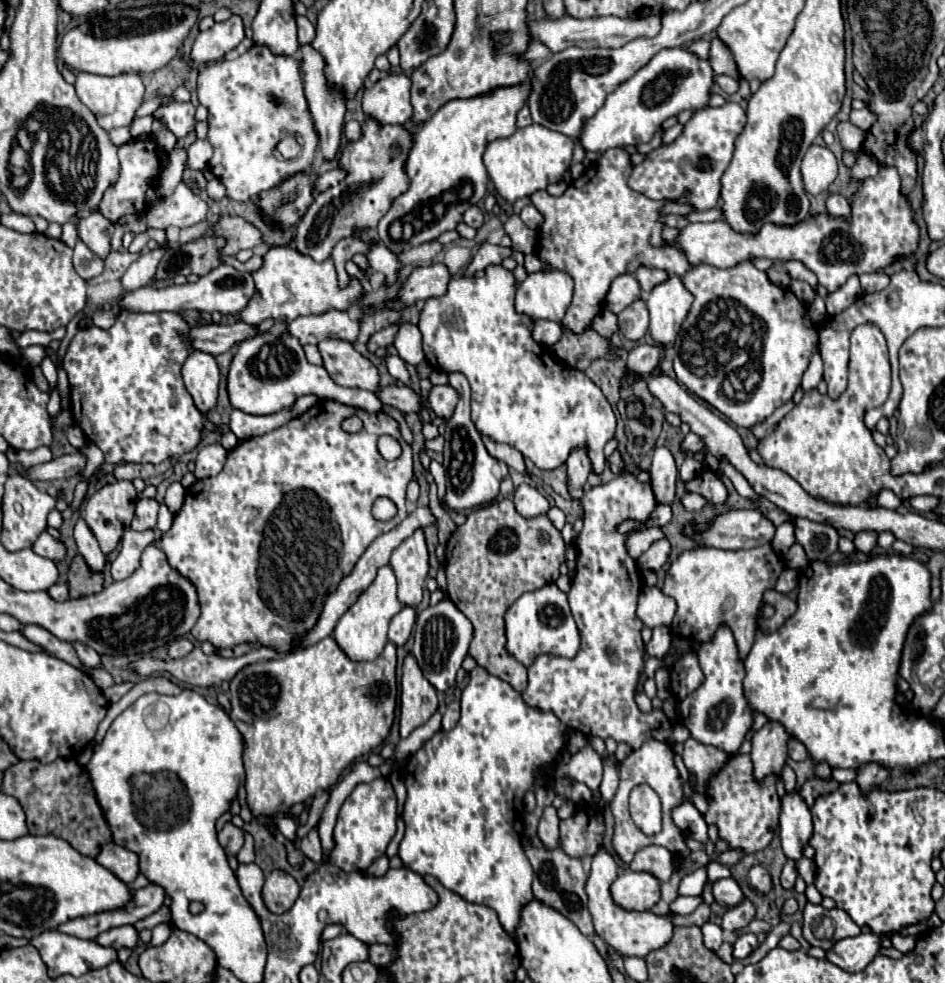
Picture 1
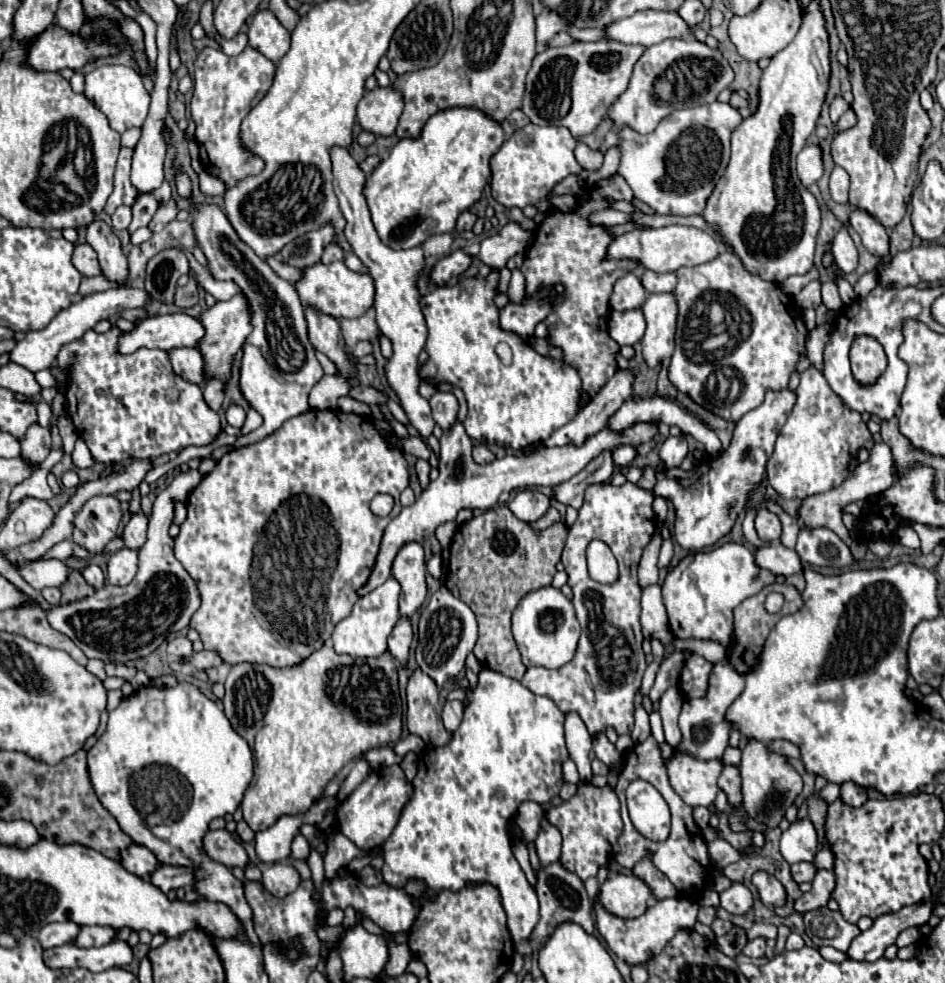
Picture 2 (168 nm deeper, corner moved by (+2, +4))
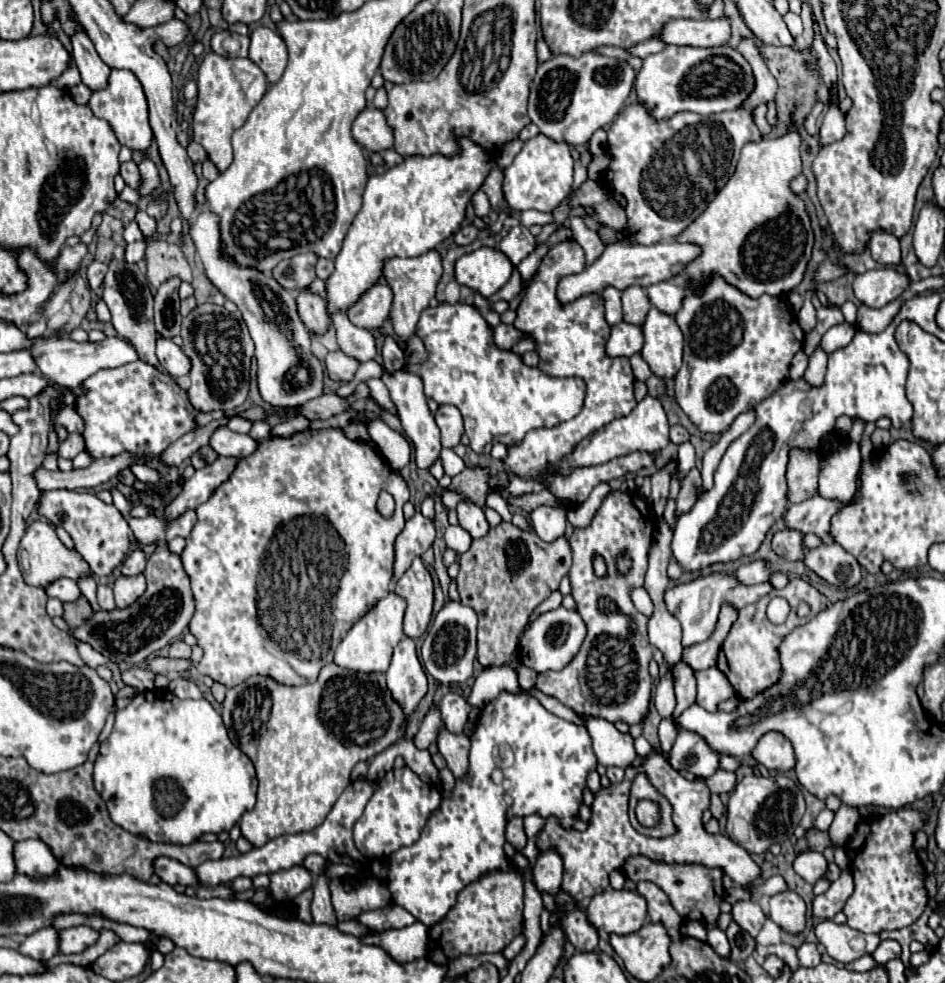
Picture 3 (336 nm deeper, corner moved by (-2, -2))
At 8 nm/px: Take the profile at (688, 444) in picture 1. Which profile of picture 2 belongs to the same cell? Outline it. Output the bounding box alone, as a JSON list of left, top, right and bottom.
[660,436,688,468]

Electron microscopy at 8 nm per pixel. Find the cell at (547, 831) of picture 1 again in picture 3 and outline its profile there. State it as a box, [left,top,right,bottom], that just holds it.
[532,848,562,894]

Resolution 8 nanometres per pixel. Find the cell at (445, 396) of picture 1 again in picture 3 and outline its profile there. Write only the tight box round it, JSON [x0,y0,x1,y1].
[434,404,464,448]

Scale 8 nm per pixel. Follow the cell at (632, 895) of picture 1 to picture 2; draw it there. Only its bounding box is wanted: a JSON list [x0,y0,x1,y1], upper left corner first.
[598,874,650,918]

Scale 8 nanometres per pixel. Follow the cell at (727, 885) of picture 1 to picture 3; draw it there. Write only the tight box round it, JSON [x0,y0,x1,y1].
[732,900,766,938]

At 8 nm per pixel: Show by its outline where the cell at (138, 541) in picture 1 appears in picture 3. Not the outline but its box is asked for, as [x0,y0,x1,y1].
[114,574,146,608]

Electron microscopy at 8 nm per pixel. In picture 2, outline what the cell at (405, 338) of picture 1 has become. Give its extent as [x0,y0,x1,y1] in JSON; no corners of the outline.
[332,148,434,440]

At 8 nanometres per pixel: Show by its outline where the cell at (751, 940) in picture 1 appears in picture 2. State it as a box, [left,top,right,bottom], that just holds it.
[742,938,766,958]

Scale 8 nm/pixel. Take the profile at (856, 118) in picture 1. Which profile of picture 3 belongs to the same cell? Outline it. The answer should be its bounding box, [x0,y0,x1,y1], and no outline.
[820,84,846,144]

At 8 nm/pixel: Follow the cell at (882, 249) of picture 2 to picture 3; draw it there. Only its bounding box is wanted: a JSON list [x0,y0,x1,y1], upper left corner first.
[868,230,900,266]

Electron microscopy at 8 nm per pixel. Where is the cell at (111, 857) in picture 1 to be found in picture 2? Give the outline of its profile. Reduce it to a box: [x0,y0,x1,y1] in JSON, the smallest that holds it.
[122,844,160,876]

